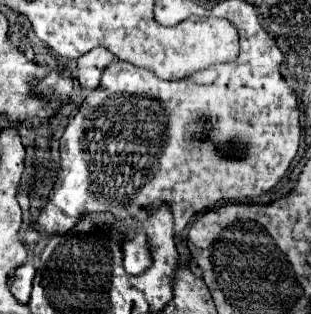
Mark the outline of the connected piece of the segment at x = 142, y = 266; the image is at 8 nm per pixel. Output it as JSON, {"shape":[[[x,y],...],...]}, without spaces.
{"shape":[[[136,231],[124,241],[124,267],[130,275],[140,275],[150,265],[150,251],[146,245],[146,235]]]}

